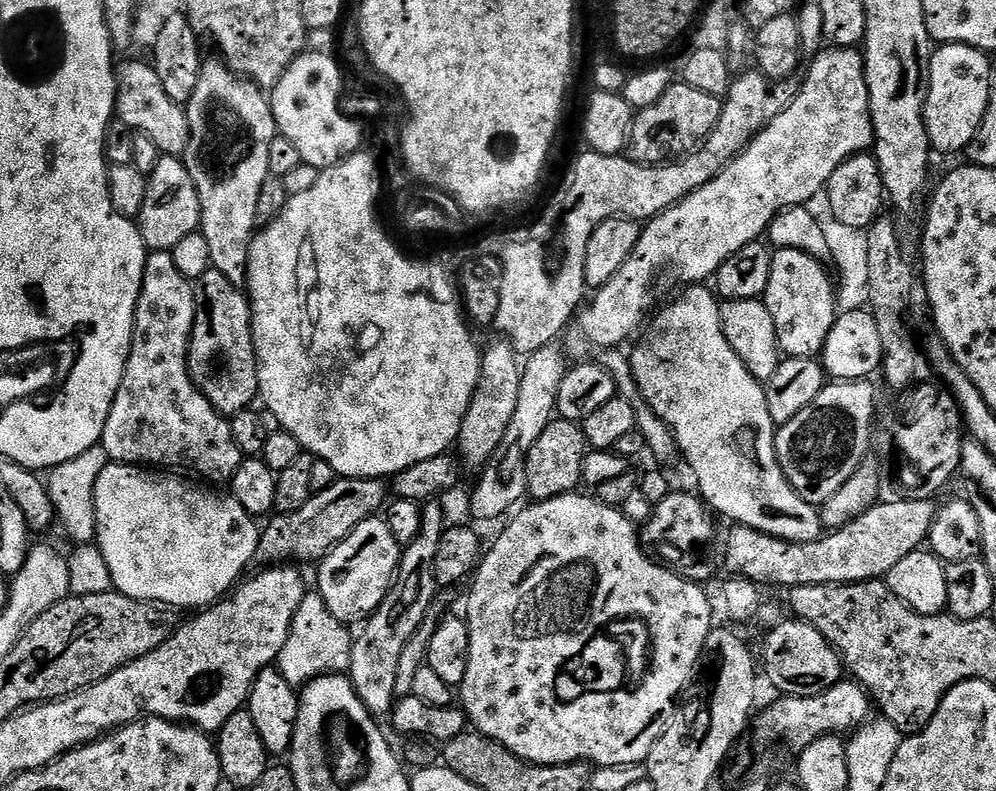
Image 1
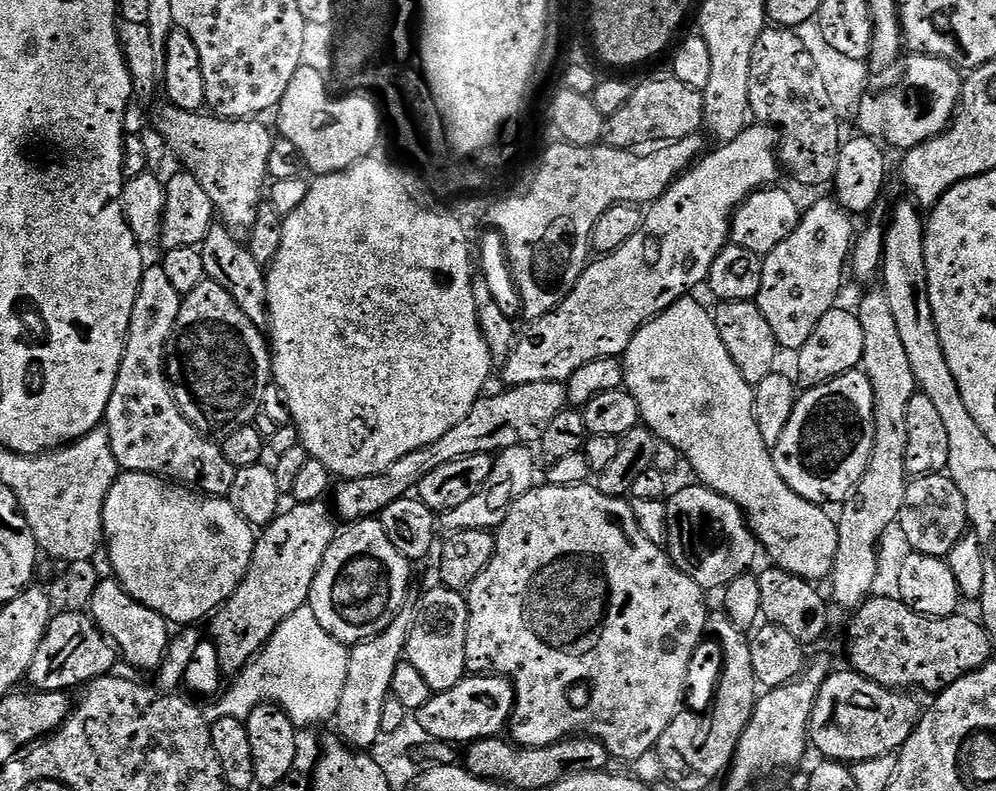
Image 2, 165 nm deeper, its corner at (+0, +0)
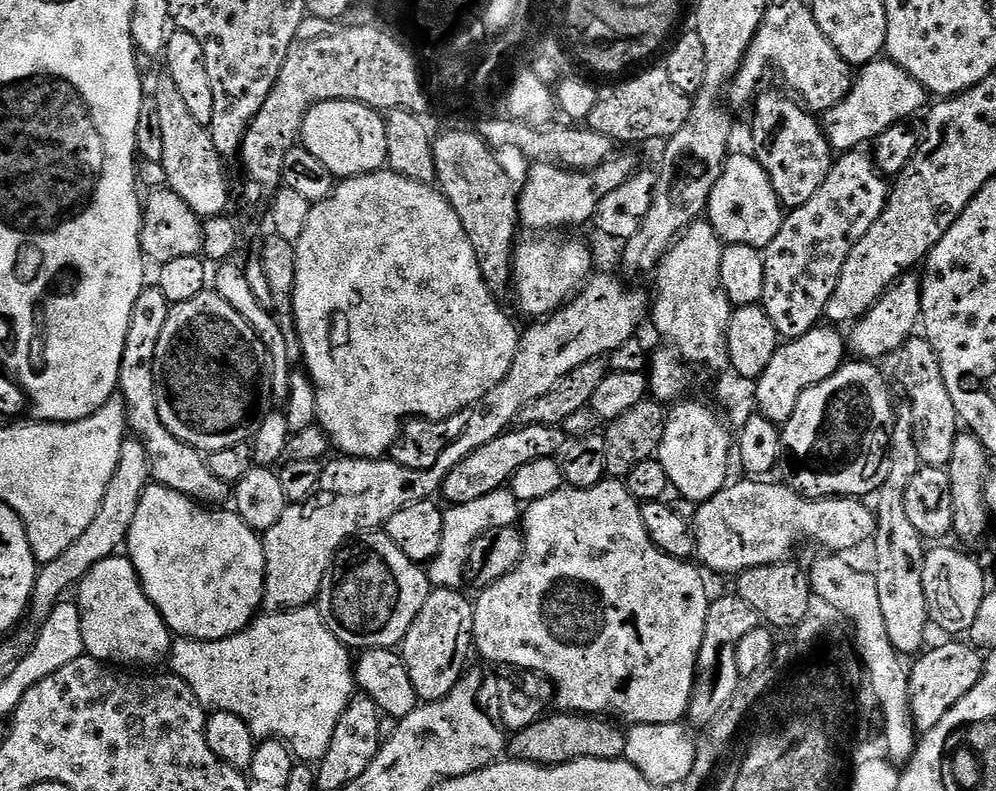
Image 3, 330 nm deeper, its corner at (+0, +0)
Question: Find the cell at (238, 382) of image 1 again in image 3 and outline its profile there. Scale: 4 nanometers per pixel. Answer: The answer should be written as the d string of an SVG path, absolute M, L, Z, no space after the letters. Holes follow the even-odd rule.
M206 290L198 294L198 298L190 298L190 302L169 307L162 338L158 338L158 350L154 350L154 382L162 426L166 426L174 438L205 454L251 441L270 411L268 403L274 400L264 344L246 318L214 290Z

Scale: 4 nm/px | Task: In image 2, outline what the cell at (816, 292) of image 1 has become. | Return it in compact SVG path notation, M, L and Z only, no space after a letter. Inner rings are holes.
M823 198L816 204L808 204L797 228L785 241L779 242L774 250L770 250L764 256L762 290L758 290L754 302L762 310L766 322L770 322L770 330L774 330L774 338L781 349L789 348L792 354L799 353L800 348L806 346L806 342L810 342L810 334L814 334L814 326L822 322L822 314L834 308L838 292L845 287L844 272L846 276L850 253L854 248L852 220L854 220L853 213L846 211L835 198Z

